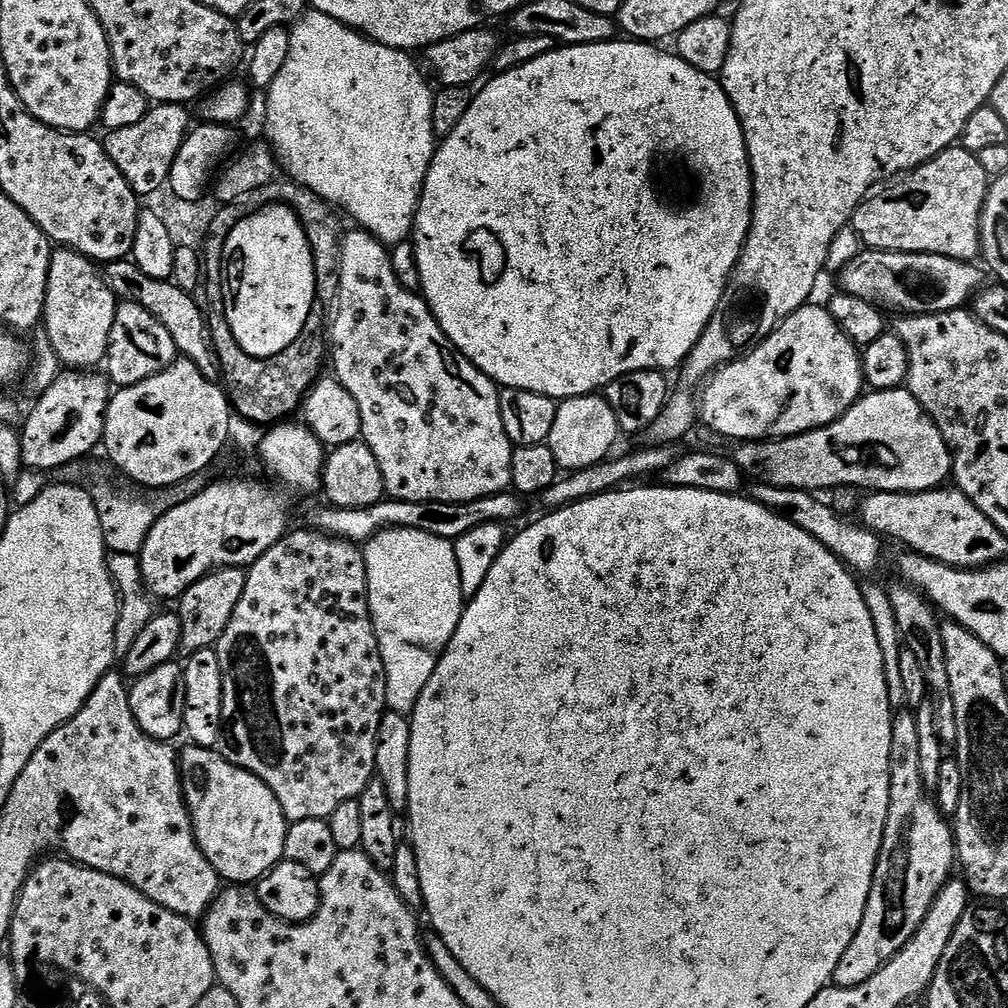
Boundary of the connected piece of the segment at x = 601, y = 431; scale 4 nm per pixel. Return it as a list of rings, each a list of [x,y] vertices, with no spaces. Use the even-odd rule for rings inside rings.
[[[577,394],[574,398],[557,403],[554,426],[546,443],[553,451],[558,468],[569,474],[608,460],[613,455],[612,447],[615,446],[616,439],[621,439],[621,436],[618,418],[603,395]]]

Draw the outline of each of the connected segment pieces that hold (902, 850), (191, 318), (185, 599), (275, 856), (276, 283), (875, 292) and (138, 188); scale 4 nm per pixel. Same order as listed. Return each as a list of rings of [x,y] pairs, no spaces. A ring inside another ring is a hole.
[[[897,711],[892,722],[890,810],[886,814],[882,846],[870,886],[870,898],[866,902],[866,914],[862,914],[862,926],[858,926],[854,942],[850,942],[846,954],[842,954],[842,962],[838,962],[832,975],[832,984],[835,987],[858,986],[866,982],[866,978],[873,976],[879,968],[886,966],[886,962],[890,962],[890,958],[894,958],[904,949],[906,942],[910,942],[910,938],[914,938],[914,934],[922,926],[934,898],[953,875],[952,864],[954,868],[957,860],[953,825],[937,807],[936,800],[922,782],[922,770],[918,766],[918,722],[911,711]]]
[[[128,258],[111,261],[107,268],[108,285],[121,301],[140,304],[150,310],[150,314],[154,314],[154,318],[158,318],[158,322],[162,322],[162,326],[170,330],[170,338],[174,338],[176,351],[183,359],[193,360],[208,380],[221,379],[220,359],[212,345],[205,309],[196,305],[191,291],[183,292],[172,280],[150,278],[150,274],[144,274],[140,267]]]
[[[218,568],[202,577],[188,587],[179,597],[178,615],[182,622],[182,638],[179,651],[185,657],[193,656],[198,650],[219,645],[226,626],[230,626],[230,618],[234,614],[234,606],[238,606],[238,598],[242,598],[242,590],[246,590],[248,573],[242,568]]]
[[[189,746],[182,752],[182,783],[188,811],[192,814],[192,829],[202,854],[214,866],[221,881],[232,886],[252,886],[284,859],[286,834],[290,821],[284,817],[278,798],[253,772],[234,766],[219,751],[211,747]]]
[[[285,203],[270,204],[242,218],[227,242],[226,271],[228,292],[226,300],[228,325],[242,350],[259,360],[282,354],[309,327],[312,307],[318,304],[315,280],[315,264],[312,248],[303,222]]]
[[[863,250],[858,253],[846,267],[838,273],[839,291],[850,294],[854,298],[862,298],[866,302],[875,304],[881,309],[897,308],[897,313],[914,316],[929,316],[939,312],[954,312],[965,307],[964,304],[973,299],[981,288],[985,287],[986,280],[980,273],[981,265],[971,260],[946,258],[942,254],[929,252],[874,252]]]
[[[157,103],[146,114],[146,118],[142,118],[142,122],[134,122],[134,126],[111,129],[107,133],[108,137],[103,137],[102,143],[108,152],[109,158],[122,170],[126,182],[136,192],[137,197],[145,198],[152,191],[163,189],[169,183],[171,167],[174,166],[174,160],[178,158],[180,147],[183,146],[184,139],[190,131],[188,110],[182,104]]]

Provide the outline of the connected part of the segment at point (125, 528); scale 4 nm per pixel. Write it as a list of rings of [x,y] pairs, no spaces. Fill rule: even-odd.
[[[205,470],[168,488],[140,490],[140,493],[131,492],[128,488],[115,488],[112,484],[91,485],[92,501],[102,522],[104,541],[109,553],[139,557],[142,546],[146,542],[146,534],[150,534],[154,522],[158,522],[162,514],[174,510],[174,506],[182,506],[182,502],[190,502],[194,494],[206,490],[206,486],[213,483],[212,474],[211,471]]]

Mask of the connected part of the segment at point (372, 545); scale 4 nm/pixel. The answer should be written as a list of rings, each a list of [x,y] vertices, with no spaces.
[[[385,528],[373,536],[362,548],[368,575],[368,601],[380,653],[386,666],[386,698],[388,708],[410,714],[416,708],[430,674],[438,666],[442,654],[448,649],[458,622],[464,617],[466,598],[462,594],[462,578],[458,576],[456,545],[446,538],[426,534],[409,528]]]

